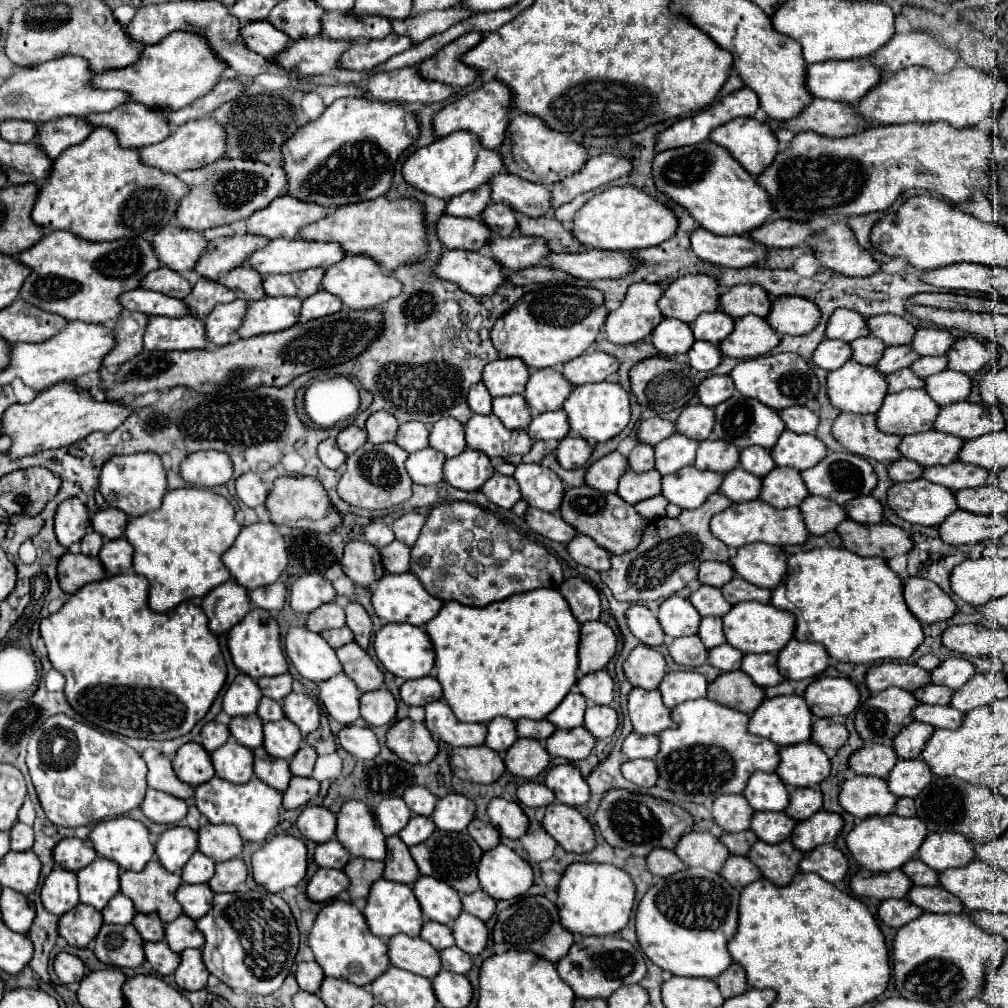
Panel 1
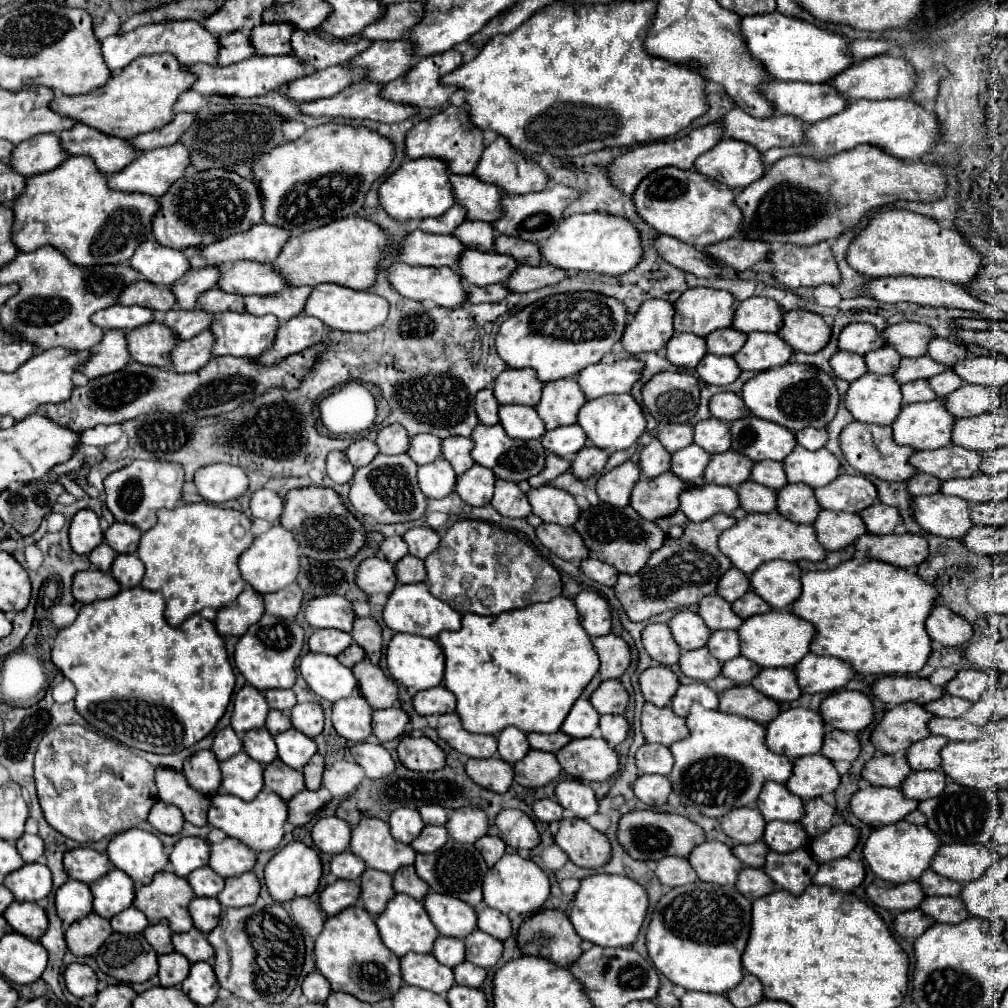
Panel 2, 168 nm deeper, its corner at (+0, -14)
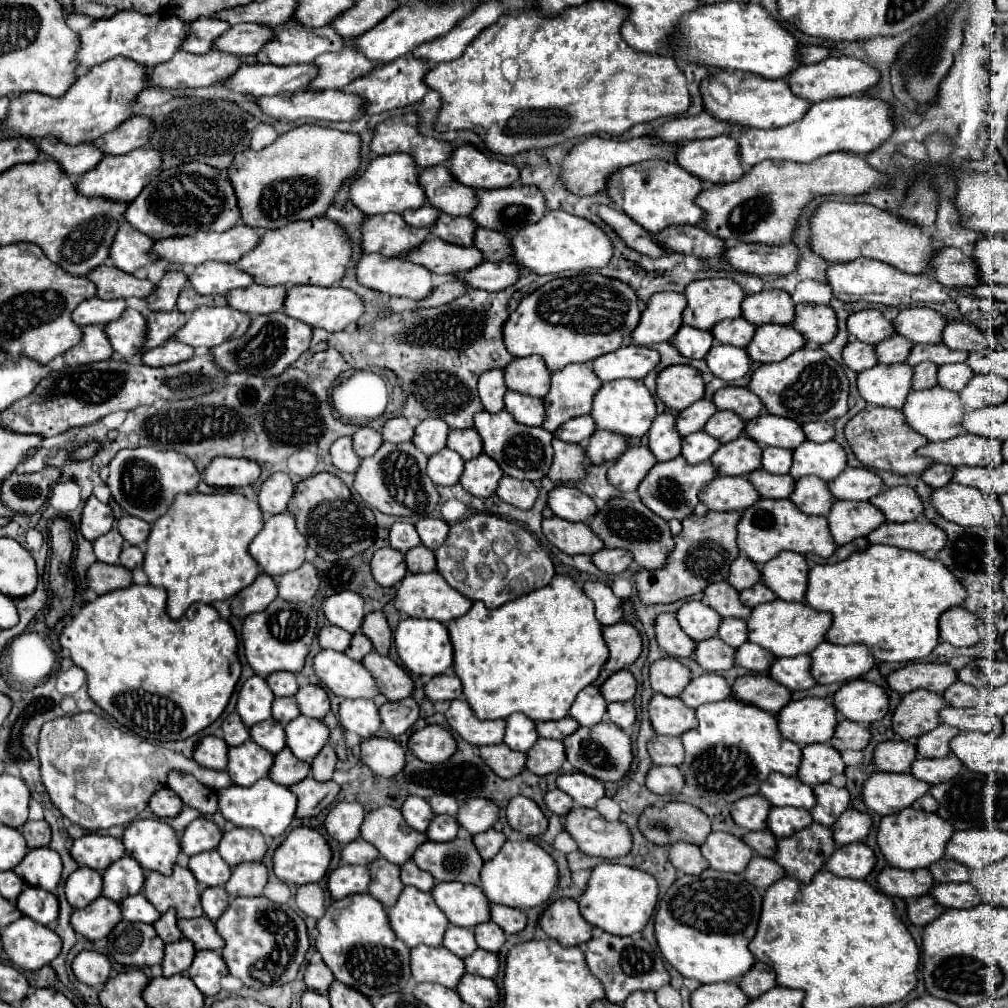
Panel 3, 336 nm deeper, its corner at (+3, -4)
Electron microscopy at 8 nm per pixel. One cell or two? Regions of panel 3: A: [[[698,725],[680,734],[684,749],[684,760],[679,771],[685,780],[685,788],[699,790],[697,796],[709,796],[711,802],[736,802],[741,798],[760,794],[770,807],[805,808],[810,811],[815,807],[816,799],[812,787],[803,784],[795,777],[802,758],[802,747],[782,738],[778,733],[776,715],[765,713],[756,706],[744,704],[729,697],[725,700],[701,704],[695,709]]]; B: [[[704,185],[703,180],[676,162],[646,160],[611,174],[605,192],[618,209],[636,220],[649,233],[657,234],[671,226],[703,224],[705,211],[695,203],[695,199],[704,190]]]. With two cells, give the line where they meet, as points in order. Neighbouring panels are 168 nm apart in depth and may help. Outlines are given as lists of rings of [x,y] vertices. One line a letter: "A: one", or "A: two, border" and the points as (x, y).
A: two, border (794, 776), (773, 771), (760, 784), (758, 793)
B: one

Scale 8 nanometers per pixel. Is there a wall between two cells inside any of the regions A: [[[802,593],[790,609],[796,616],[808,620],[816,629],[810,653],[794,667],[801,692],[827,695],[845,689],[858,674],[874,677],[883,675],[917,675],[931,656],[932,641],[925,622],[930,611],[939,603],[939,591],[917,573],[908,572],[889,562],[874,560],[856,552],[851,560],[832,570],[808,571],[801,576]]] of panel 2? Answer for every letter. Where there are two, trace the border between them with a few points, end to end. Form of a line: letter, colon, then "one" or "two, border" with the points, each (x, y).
A: two, border (811, 651), (819, 655), (845, 659), (858, 673)

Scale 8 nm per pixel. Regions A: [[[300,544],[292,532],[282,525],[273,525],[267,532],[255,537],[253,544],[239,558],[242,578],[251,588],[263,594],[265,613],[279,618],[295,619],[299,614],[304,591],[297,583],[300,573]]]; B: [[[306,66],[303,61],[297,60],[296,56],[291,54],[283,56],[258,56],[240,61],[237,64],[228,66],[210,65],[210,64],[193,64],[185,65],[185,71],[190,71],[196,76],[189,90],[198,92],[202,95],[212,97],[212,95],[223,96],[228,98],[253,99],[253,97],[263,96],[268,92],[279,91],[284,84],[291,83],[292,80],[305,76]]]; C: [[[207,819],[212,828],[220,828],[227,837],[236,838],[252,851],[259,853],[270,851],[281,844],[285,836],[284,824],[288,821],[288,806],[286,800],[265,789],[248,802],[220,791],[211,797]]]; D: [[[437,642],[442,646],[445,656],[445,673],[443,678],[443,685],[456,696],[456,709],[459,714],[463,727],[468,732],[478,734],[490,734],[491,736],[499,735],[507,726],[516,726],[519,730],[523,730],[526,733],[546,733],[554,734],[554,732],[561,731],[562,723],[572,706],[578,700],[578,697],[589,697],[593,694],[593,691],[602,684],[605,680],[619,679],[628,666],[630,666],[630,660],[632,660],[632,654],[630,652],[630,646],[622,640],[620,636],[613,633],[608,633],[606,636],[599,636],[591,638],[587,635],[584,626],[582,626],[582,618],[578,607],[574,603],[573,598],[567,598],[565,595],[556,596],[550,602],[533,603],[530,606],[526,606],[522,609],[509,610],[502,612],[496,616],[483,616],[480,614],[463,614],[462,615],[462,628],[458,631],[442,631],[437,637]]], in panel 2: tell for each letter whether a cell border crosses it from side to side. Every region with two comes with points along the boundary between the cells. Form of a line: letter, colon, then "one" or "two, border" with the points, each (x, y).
A: two, border (296, 581), (294, 580), (285, 587), (263, 595)
B: one
C: one
D: two, border (592, 638), (591, 643), (597, 654), (599, 667), (582, 691), (582, 695)

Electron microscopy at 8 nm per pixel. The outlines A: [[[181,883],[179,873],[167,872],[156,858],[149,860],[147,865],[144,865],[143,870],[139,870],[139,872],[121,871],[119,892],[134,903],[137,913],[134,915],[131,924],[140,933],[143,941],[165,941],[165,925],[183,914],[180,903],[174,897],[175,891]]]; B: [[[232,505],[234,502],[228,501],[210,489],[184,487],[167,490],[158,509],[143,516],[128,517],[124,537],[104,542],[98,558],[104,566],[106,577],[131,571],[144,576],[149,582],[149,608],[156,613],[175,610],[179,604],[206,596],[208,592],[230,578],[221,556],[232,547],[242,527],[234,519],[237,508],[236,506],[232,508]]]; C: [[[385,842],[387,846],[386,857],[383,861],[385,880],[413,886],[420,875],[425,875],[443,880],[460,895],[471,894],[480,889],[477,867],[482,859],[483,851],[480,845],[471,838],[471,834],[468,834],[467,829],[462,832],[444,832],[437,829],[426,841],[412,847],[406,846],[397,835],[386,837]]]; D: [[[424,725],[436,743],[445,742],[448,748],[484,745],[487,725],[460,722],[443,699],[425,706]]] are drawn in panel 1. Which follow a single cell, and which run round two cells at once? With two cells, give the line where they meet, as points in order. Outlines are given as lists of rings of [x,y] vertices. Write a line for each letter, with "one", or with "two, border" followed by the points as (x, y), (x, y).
A: two, border (137, 913), (153, 912), (164, 925)
B: two, border (125, 536), (125, 539), (133, 547), (133, 570)
C: two, border (409, 847), (408, 850), (411, 858), (420, 874)
D: one

